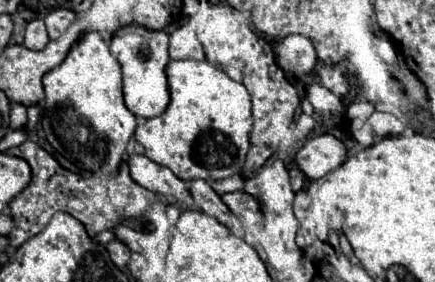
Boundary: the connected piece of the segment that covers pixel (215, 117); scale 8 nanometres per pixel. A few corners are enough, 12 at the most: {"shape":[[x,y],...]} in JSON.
{"shape":[[205,59],[167,65],[135,141],[179,179],[237,173],[251,99]]}

